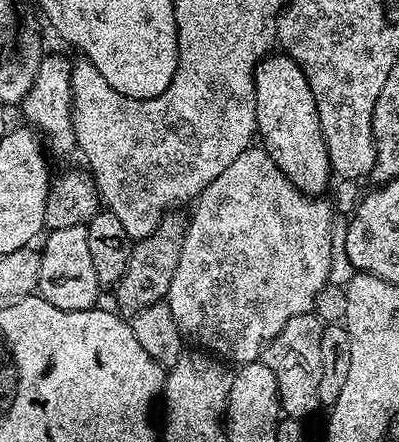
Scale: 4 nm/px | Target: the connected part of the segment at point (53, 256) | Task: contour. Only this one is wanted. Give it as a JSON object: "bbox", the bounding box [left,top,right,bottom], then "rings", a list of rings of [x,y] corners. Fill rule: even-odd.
{"bbox":[36,225,102,311],"rings":[[[87,225],[51,230],[43,241],[45,249],[40,253],[40,270],[36,284],[39,296],[62,311],[86,311],[93,308],[99,302],[96,300],[100,297],[102,286],[98,275],[94,275],[94,262],[90,260]]]}

